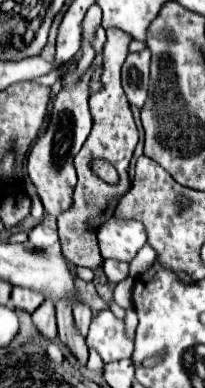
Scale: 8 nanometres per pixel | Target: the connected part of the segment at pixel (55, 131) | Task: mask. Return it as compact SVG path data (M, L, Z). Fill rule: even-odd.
M88 70L78 86L62 90L56 96L54 110L52 110L52 116L50 116L50 124L38 136L36 144L32 146L32 150L28 154L28 164L26 164L28 178L34 182L38 196L42 198L44 210L52 216L60 216L64 210L68 210L72 206L72 194L74 194L74 186L76 186L76 170L74 170L72 160L78 154L78 150L82 148L82 144L86 142L90 128L92 128L92 116L90 116L90 110L88 110L88 80L90 80L90 74L92 72Z

